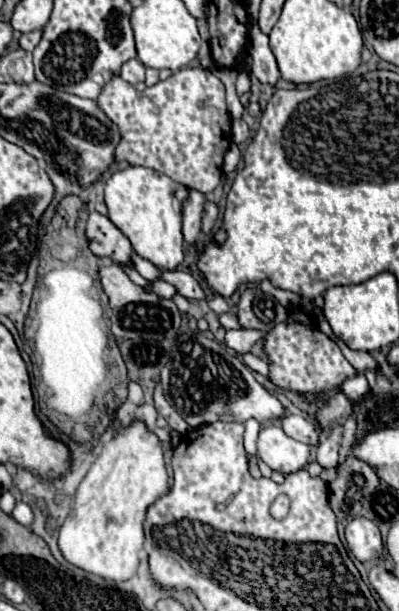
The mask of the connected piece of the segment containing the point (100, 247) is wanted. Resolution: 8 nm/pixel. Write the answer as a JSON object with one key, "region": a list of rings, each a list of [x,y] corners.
{"region":[[[92,211],[90,217],[88,217],[88,223],[86,223],[86,237],[88,237],[88,247],[94,255],[98,257],[108,257],[112,261],[118,261],[118,263],[126,263],[132,267],[130,263],[130,253],[132,253],[132,245],[130,241],[126,239],[126,235],[106,217],[106,215],[100,215],[98,211]]]}

